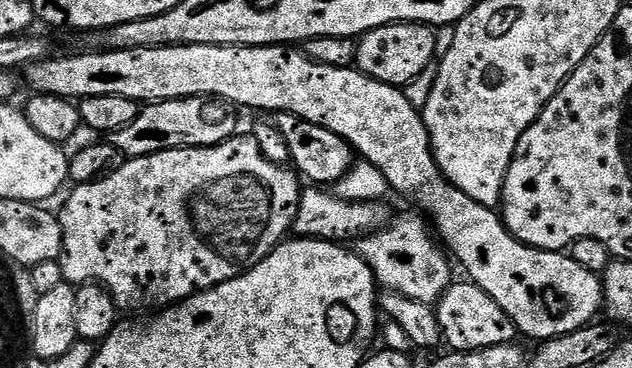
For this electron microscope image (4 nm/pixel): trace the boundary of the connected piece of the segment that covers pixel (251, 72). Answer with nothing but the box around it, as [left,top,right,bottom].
[23,46,603,340]

